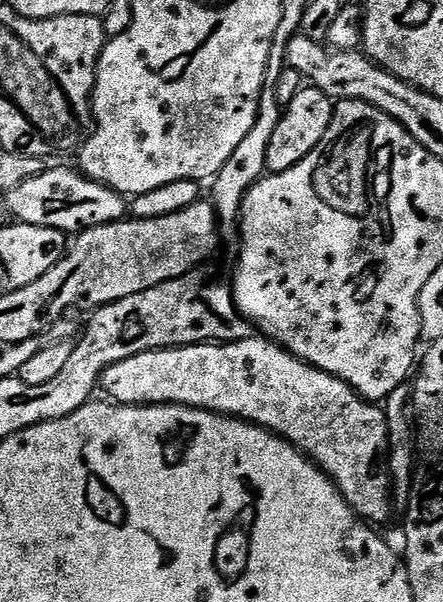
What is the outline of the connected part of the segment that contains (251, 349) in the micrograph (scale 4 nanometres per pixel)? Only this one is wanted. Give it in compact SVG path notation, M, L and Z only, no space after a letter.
M252 334L247 340L186 344L183 348L157 348L132 358L124 358L124 362L116 362L104 370L100 388L119 406L183 404L189 408L217 412L219 416L233 416L235 420L246 420L259 428L266 428L275 436L293 444L302 455L310 457L340 490L350 509L363 520L374 526L386 524L390 520L392 481L388 422L383 409L377 403L365 400L340 378L293 356L288 349L281 348L261 334Z

